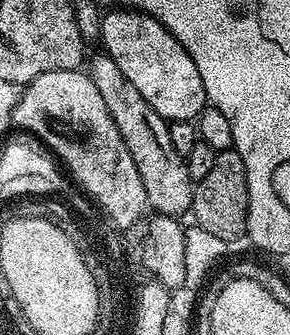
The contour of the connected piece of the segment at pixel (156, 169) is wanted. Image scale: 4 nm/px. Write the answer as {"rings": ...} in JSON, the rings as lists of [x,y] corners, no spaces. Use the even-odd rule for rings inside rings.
{"rings":[[[102,51],[90,54],[85,65],[86,72],[93,79],[97,91],[101,91],[101,99],[105,107],[109,107],[109,115],[113,115],[113,123],[117,123],[117,131],[121,131],[121,139],[125,139],[125,147],[129,147],[129,155],[133,155],[133,163],[137,163],[137,175],[141,175],[141,183],[145,183],[147,204],[156,214],[165,217],[179,217],[191,208],[193,182],[189,179],[187,162],[173,147],[167,130],[168,122],[163,120],[125,75],[121,75],[121,67],[113,63],[113,59]]]}

